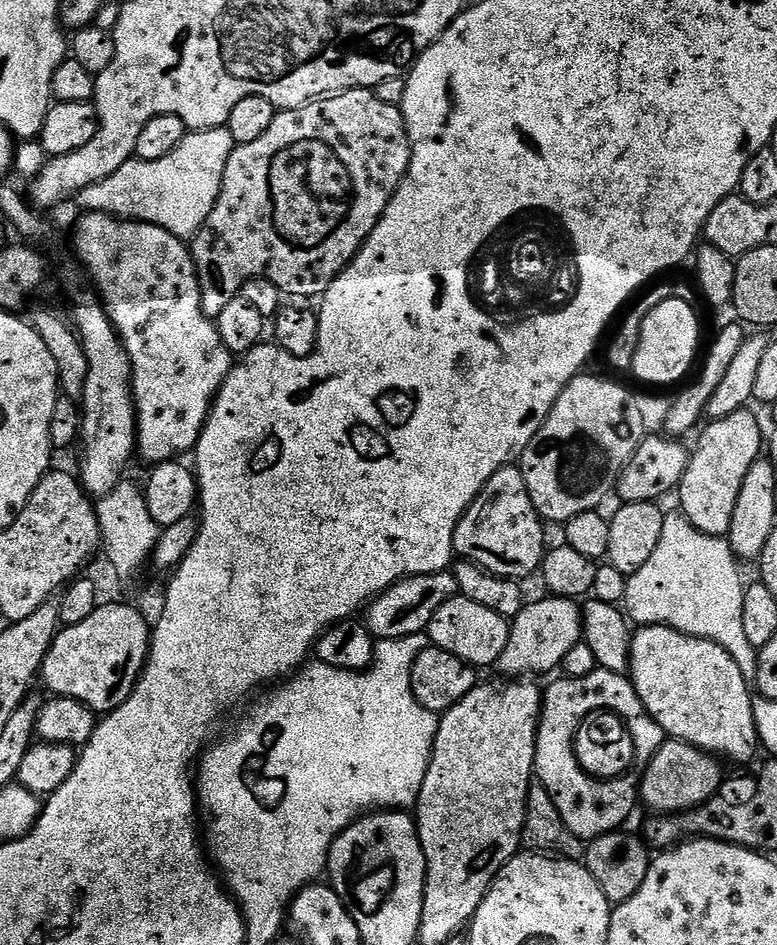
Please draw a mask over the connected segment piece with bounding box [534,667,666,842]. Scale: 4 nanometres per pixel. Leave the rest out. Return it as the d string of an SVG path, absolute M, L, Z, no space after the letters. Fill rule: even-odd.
M597 667L595 672L586 674L586 678L574 680L571 678L559 678L553 682L549 688L543 689L544 708L540 712L540 725L536 731L536 770L535 779L542 786L546 786L546 790L550 790L550 798L554 798L554 806L558 806L558 814L562 814L562 822L566 822L569 830L578 837L579 840L591 842L597 840L602 834L607 832L615 832L623 829L624 824L628 820L628 815L635 810L636 804L640 800L640 780L644 777L644 772L648 768L648 764L654 758L654 754L659 750L660 745L665 743L666 737L663 730L658 726L658 722L654 722L654 718L647 710L644 704L638 698L636 687L632 684L631 679L627 675L619 672L608 672L605 668ZM596 706L616 706L618 710L622 710L624 716L624 728L632 730L636 734L636 744L638 744L638 752L640 752L640 764L642 770L638 772L627 772L624 782L610 782L610 784L602 784L596 786L594 782L590 782L576 764L576 754L574 754L574 736L578 732L580 722L584 720L584 716L596 708Z

